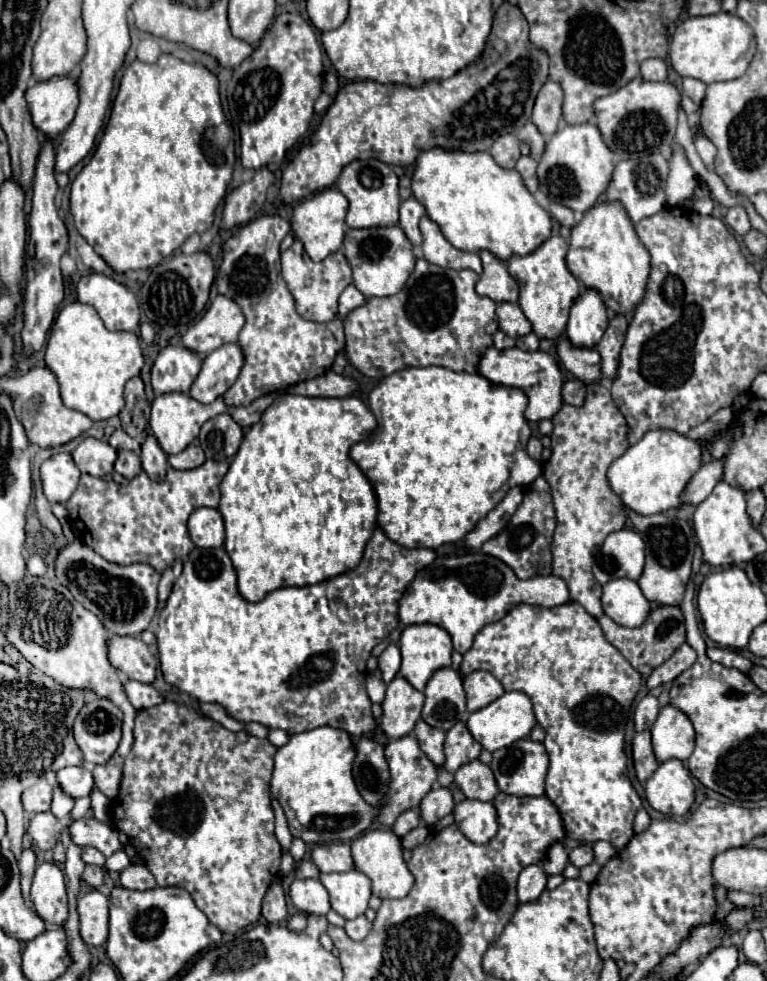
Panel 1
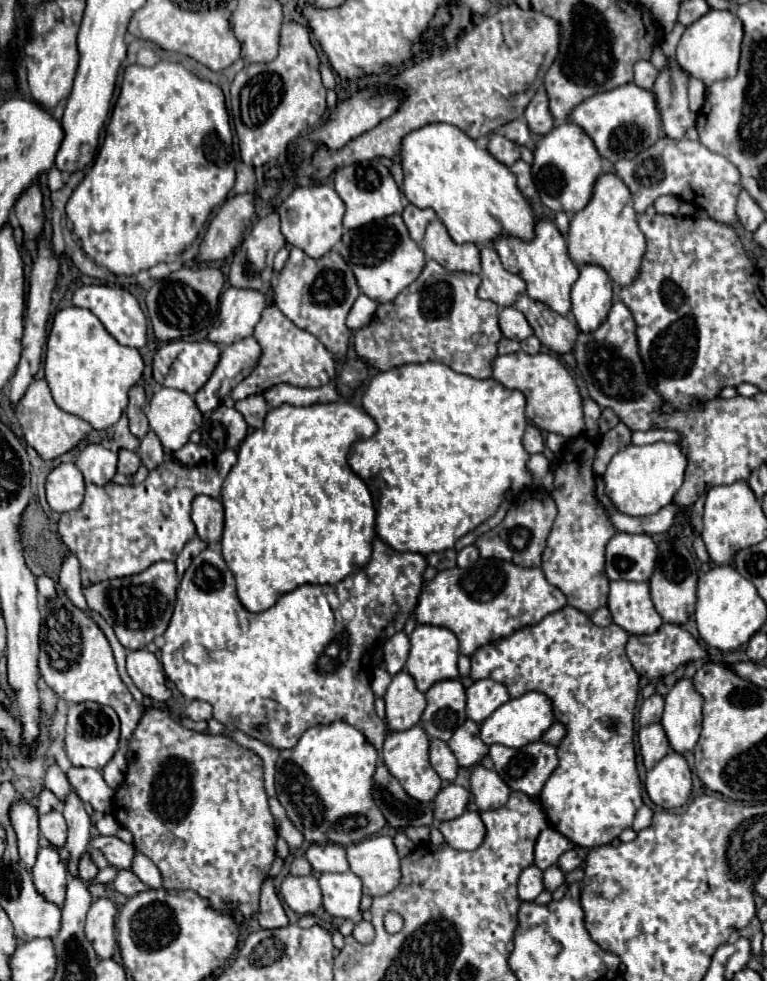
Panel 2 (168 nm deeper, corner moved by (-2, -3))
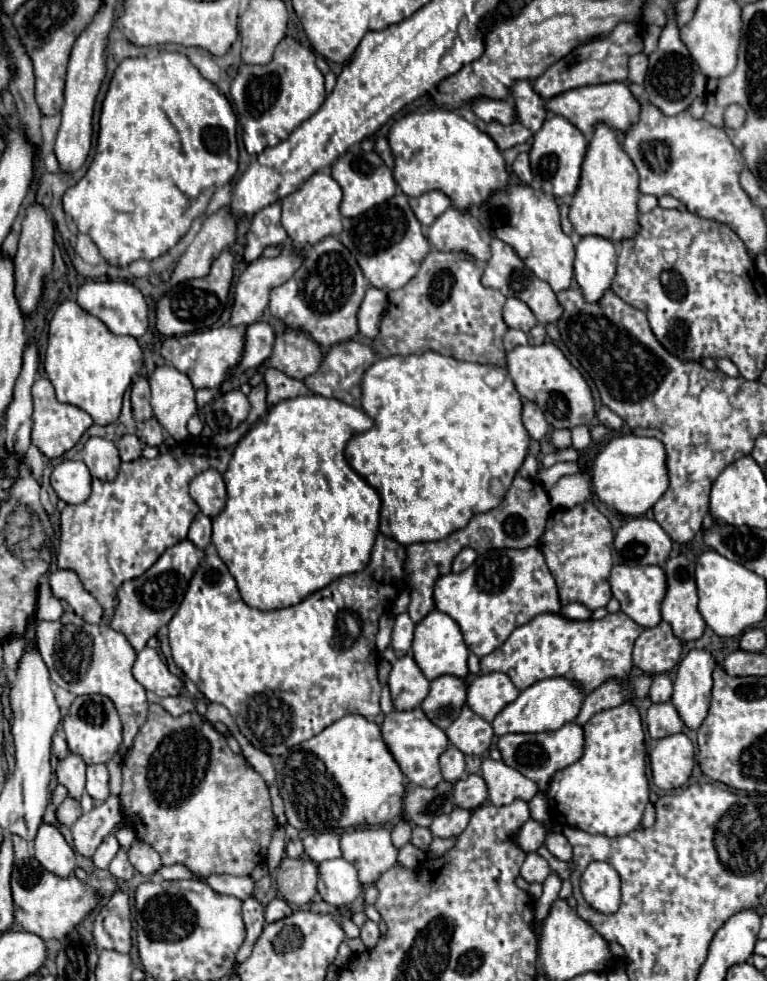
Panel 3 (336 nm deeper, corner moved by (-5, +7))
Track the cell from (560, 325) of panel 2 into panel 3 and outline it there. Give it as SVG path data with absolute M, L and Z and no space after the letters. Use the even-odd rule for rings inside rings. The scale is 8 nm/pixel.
M497 237L491 241L491 259L487 261L487 268L483 273L481 283L485 287L501 291L505 297L517 297L523 303L527 303L541 325L557 323L557 319L561 319L561 303L557 303L553 289L545 281L537 279L533 275L533 271L529 271L525 267L525 263L515 255L515 251L507 243L501 243L501 239L497 239Z

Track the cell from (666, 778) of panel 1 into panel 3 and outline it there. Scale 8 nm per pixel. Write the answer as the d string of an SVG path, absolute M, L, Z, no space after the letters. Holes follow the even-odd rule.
M685 733L663 737L651 751L649 761L651 761L653 783L659 789L665 791L679 789L689 781L695 765L693 743Z

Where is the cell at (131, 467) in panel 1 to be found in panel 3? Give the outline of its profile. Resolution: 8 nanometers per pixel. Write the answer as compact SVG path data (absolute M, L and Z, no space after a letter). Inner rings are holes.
M123 435L117 443L117 449L119 449L119 455L121 455L121 461L135 461L141 457L141 441L137 439L137 435Z

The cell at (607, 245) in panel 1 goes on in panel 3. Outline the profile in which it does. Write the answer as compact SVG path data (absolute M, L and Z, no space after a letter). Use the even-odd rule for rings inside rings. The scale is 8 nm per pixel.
M599 125L595 129L593 139L589 141L589 149L581 167L579 189L573 195L569 221L577 235L605 235L605 239L613 239L613 243L631 239L641 229L639 225L639 177L633 161L617 143L615 133L607 125Z

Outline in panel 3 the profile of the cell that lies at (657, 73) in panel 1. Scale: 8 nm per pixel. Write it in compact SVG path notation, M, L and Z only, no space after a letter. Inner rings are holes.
M637 53L629 59L629 81L643 85L645 79L645 71L647 71L647 55L645 53Z

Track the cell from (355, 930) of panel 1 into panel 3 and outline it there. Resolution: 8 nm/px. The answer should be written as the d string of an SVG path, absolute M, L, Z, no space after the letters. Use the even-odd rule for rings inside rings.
M367 919L363 925L361 925L361 939L367 947L373 947L381 937L381 931L379 931L379 925L373 923L371 919Z

